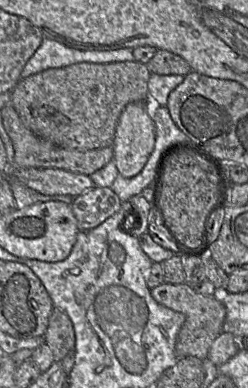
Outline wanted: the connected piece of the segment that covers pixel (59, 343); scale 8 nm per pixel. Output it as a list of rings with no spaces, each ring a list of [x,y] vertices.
[[[54,308],[50,315],[44,343],[51,349],[54,362],[61,362],[68,353],[74,352],[73,324],[67,314],[58,308]]]

